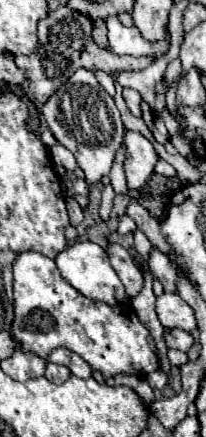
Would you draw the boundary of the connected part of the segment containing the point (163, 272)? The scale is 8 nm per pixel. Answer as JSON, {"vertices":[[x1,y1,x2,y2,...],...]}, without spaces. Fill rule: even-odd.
{"vertices":[[152,250,148,266,152,270,152,276,162,280,166,292,176,292,176,272,174,272,174,266,170,264,168,256,164,256,158,250]]}

